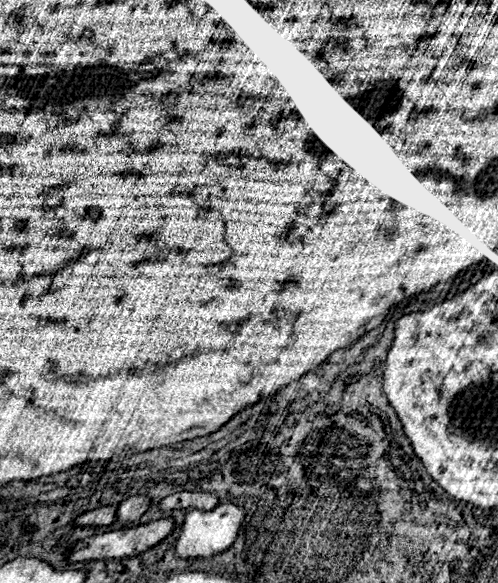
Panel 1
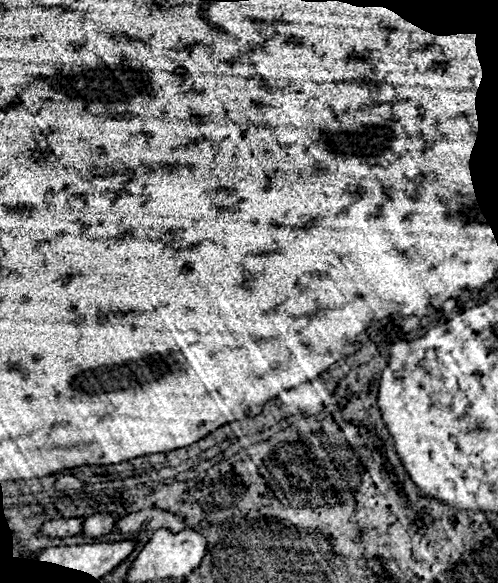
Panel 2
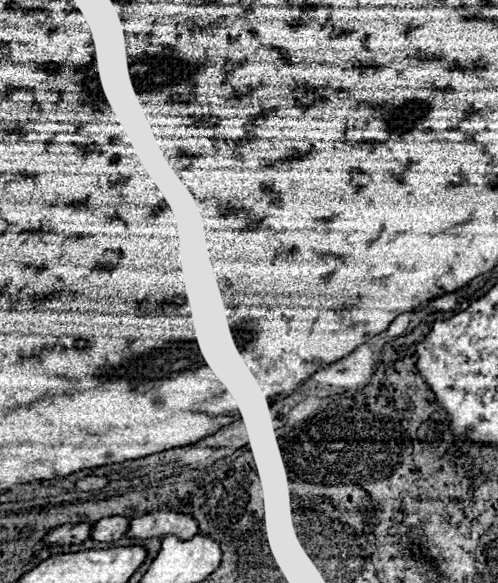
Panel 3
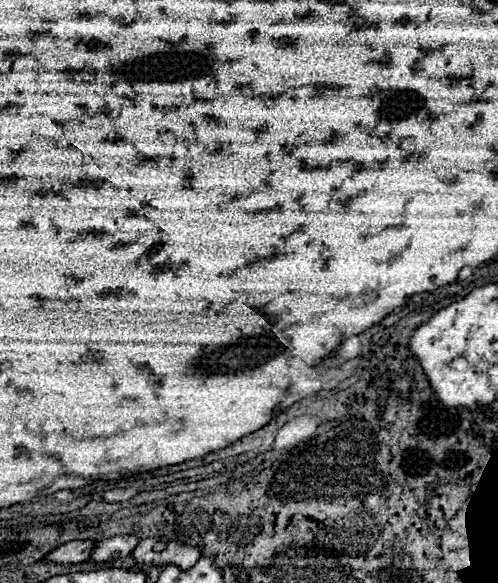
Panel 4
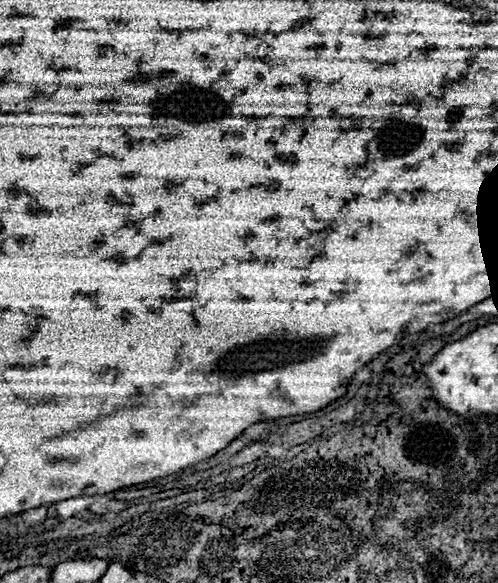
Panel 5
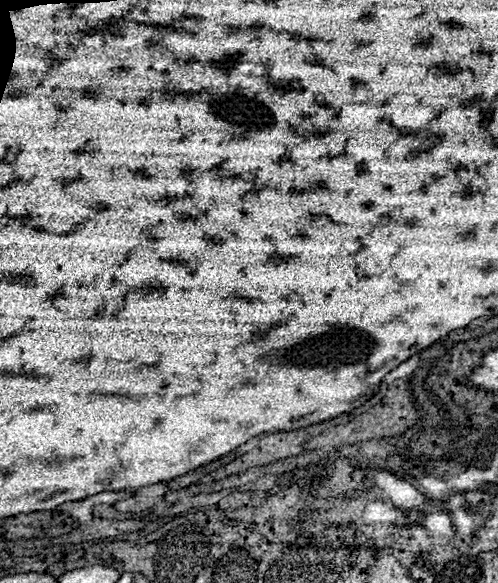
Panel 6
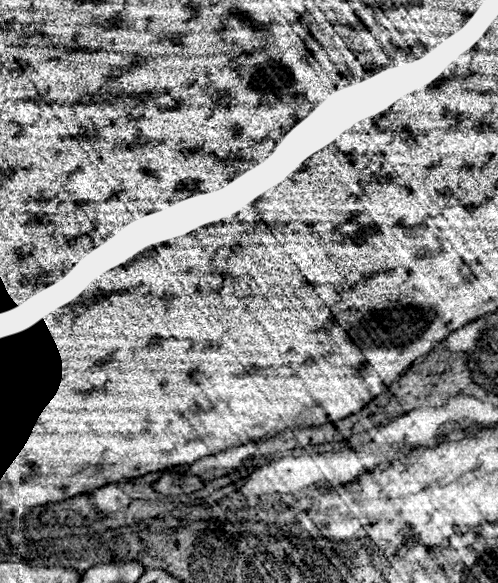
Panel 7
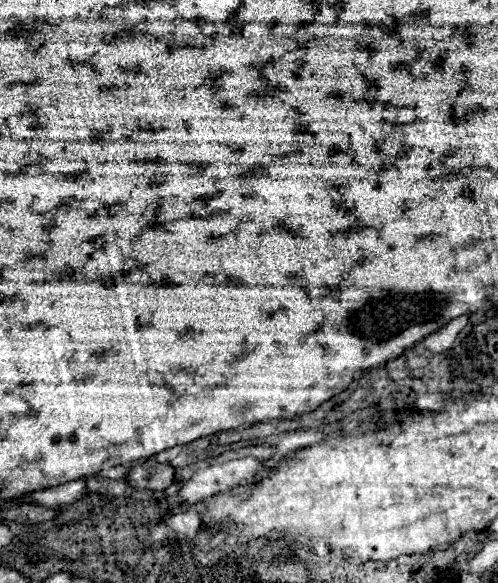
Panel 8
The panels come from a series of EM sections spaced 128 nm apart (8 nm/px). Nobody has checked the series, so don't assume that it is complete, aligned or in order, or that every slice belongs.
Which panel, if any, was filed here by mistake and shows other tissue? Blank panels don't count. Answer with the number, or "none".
none

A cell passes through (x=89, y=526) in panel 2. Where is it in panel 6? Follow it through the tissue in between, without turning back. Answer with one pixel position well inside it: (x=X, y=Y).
(x=98, y=580)

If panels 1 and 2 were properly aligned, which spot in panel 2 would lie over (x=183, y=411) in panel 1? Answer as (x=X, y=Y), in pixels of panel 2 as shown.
(x=167, y=415)

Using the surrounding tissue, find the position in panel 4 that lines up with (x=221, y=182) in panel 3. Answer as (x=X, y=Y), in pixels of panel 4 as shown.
(x=199, y=175)

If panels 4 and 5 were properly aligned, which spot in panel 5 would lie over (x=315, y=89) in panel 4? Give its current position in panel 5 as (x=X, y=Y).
(x=308, y=123)

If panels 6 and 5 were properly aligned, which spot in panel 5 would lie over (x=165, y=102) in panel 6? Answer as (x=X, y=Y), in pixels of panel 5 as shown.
(x=141, y=104)

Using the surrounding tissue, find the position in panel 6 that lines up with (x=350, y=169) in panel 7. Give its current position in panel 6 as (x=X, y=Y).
(x=319, y=184)

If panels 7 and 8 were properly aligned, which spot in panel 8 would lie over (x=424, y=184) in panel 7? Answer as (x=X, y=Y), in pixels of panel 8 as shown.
(x=385, y=175)

